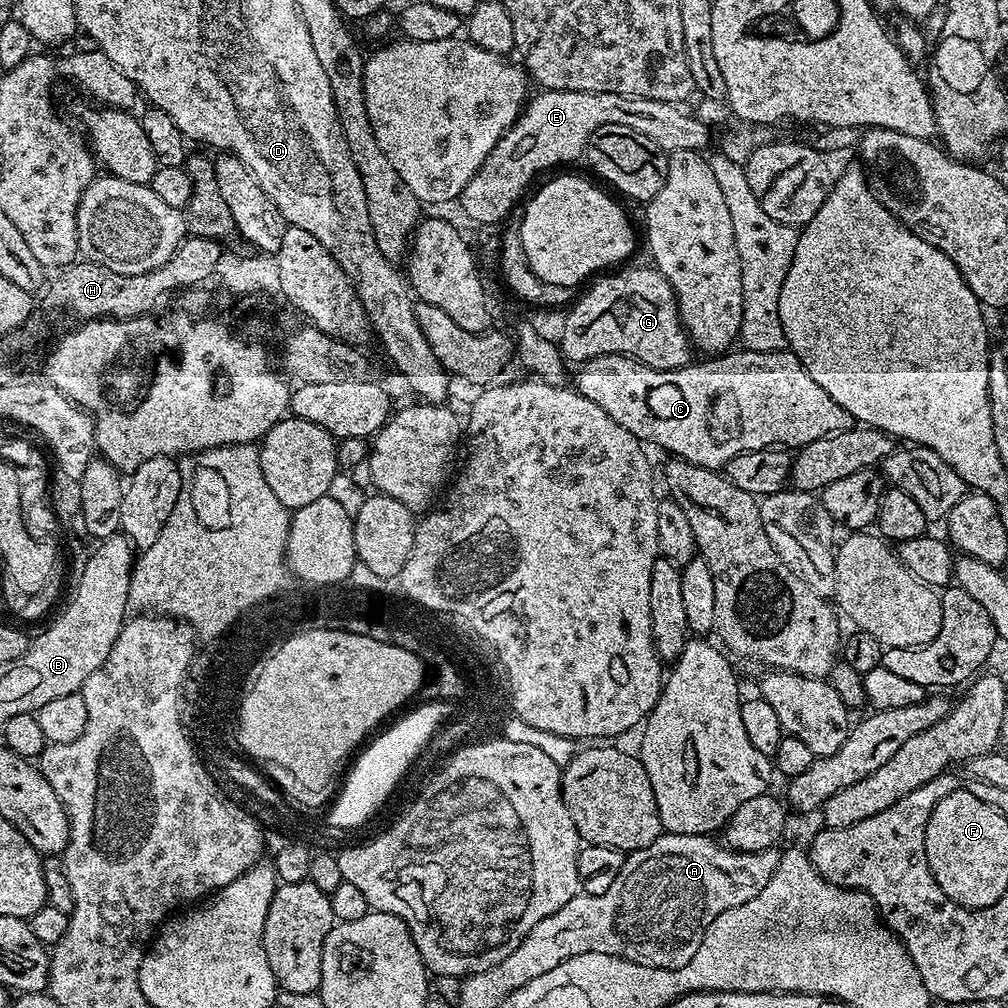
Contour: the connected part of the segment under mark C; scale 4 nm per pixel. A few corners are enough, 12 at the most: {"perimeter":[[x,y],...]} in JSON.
{"perimeter":[[790,350],[658,370],[574,387],[675,459],[723,469],[854,427]]}

